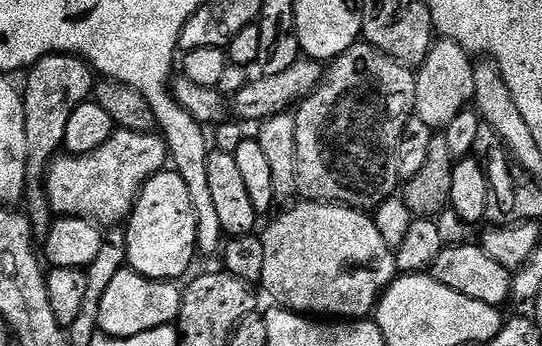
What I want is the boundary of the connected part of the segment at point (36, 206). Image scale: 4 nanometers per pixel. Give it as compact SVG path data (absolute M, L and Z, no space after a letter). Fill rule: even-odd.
M48 55L31 68L29 80L23 86L24 124L27 134L27 177L25 178L26 215L32 226L34 238L43 241L50 232L53 214L46 197L45 177L56 155L62 150L66 137L68 118L83 102L92 96L95 86L95 72L78 55Z

